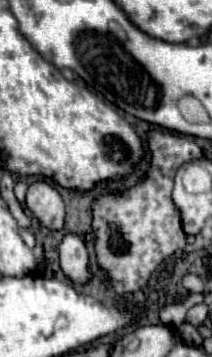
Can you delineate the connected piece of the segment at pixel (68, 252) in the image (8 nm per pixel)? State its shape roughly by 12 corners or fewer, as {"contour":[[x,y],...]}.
{"contour":[[74,233],[60,243],[60,267],[76,283],[90,279],[86,245]]}

